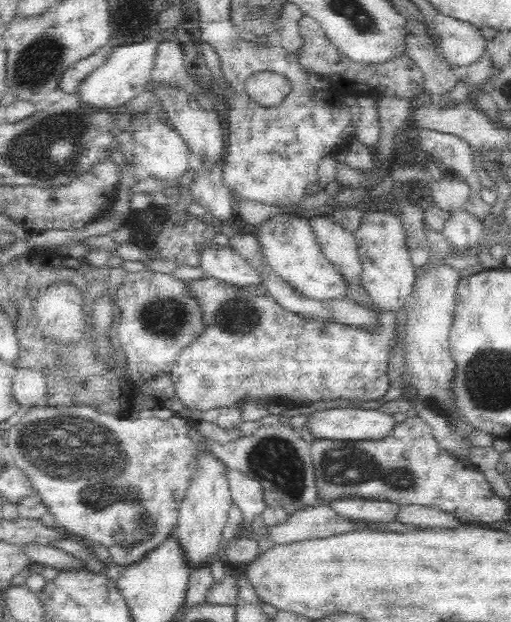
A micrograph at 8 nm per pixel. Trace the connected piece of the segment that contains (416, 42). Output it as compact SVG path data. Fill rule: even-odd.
M405 18L404 53L419 66L425 87L435 98L455 87L459 79L458 73L439 60L426 26L420 19Z

